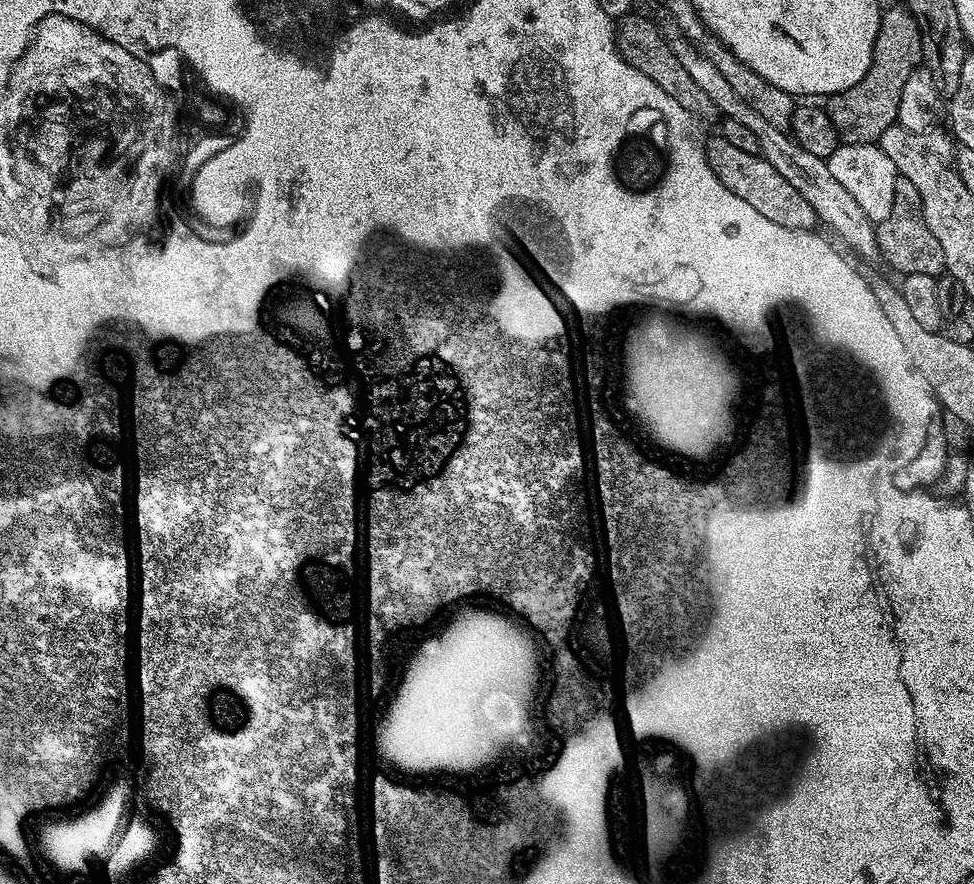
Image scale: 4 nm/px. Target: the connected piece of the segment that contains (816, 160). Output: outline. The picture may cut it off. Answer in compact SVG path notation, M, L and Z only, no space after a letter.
M665 27L663 33L664 40L670 46L670 50L674 50L678 62L682 62L690 78L694 78L694 83L714 101L714 106L718 106L721 117L735 118L752 131L754 138L758 138L760 155L766 162L770 162L770 166L774 166L774 170L778 170L778 174L782 174L782 178L786 178L786 182L790 182L790 186L794 186L794 190L798 190L798 194L802 194L802 198L806 198L806 202L810 202L810 206L814 206L817 221L832 228L833 234L848 247L853 248L862 259L877 259L880 256L880 247L876 241L876 225L870 222L870 218L866 218L862 206L854 202L854 197L835 180L834 174L830 174L827 159L818 154L810 154L810 150L802 150L802 146L793 140L785 129L766 122L762 114L757 114L753 108L746 106L746 102L738 98L734 86L726 82L725 76L712 62L701 56L699 50L682 35L679 28Z

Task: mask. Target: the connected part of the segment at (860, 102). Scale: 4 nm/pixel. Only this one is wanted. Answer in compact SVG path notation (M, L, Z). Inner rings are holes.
M896 2L893 8L885 7L880 18L878 38L874 42L872 65L870 70L866 70L866 78L850 86L850 90L842 90L826 100L830 122L834 122L834 130L843 143L877 143L881 134L891 124L897 123L902 90L906 90L910 74L921 67L923 59L922 34L914 14L910 14L910 10L900 2Z

